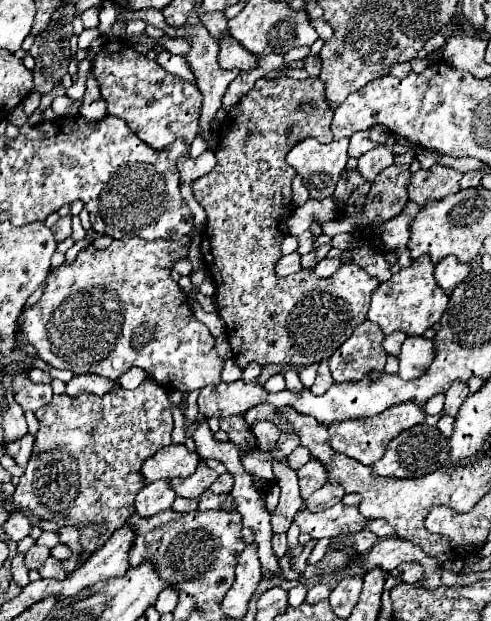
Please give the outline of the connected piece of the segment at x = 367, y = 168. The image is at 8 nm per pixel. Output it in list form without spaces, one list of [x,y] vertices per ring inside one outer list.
[[[376,146],[374,150],[370,150],[358,158],[358,172],[362,174],[364,180],[372,182],[392,162],[394,162],[392,148],[390,146]]]

